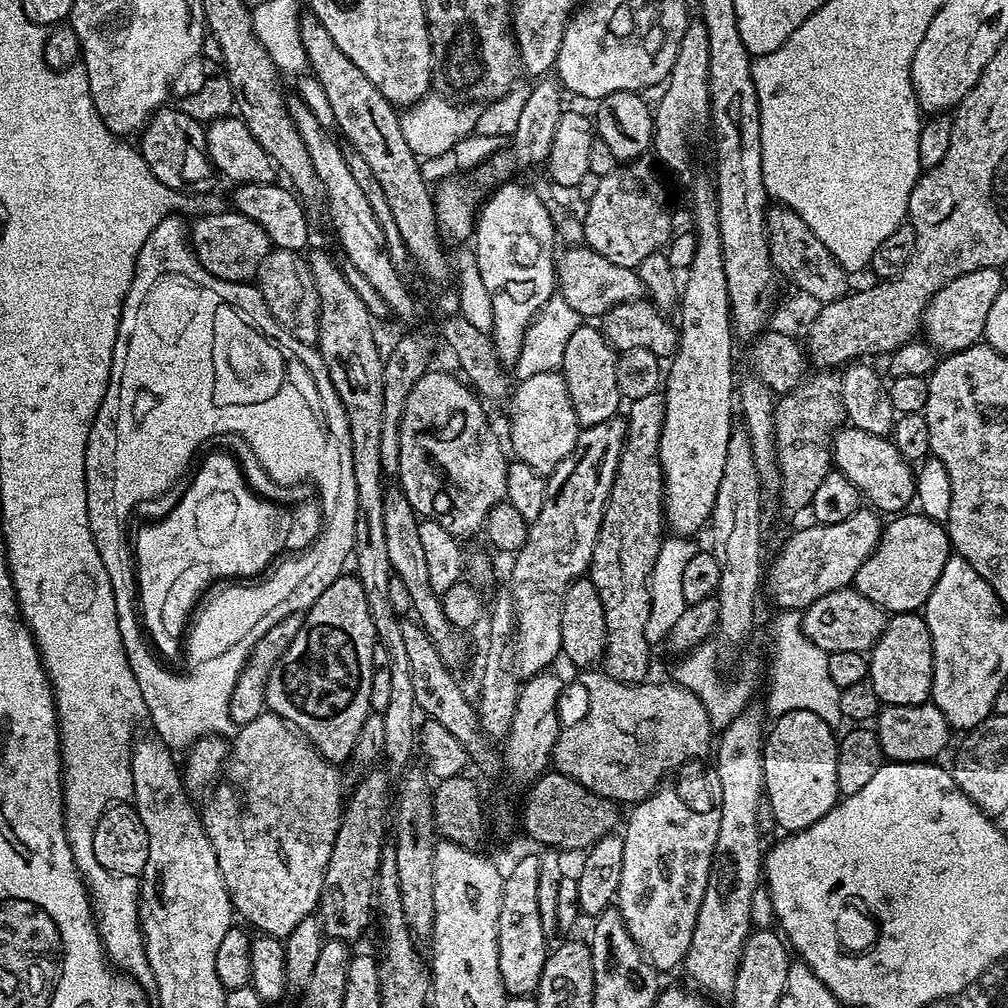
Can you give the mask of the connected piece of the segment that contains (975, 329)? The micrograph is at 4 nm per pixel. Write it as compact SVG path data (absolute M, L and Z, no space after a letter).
M1000 268L974 270L970 274L954 278L946 286L942 286L938 294L934 294L924 311L922 332L923 335L928 335L927 343L937 353L960 352L964 348L972 347L983 337L990 306L1006 286L1006 280L1000 274Z

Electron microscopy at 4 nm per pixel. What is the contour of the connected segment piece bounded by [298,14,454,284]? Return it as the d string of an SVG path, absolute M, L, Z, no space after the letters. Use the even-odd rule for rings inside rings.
M301 15L298 23L302 50L306 50L311 75L316 76L318 82L322 84L323 93L327 95L327 101L330 102L330 107L334 112L334 125L337 129L340 128L341 134L349 140L350 148L357 151L358 154L362 154L363 158L366 158L367 165L374 170L374 175L378 178L383 193L386 194L387 205L394 214L395 225L398 226L398 232L401 234L401 240L405 244L411 261L420 266L426 279L433 280L436 284L444 284L448 279L451 281L454 276L454 264L449 253L448 256L444 253L442 244L444 242L436 222L434 196L430 191L430 184L428 188L423 174L420 173L421 161L414 154L414 150L410 150L406 137L402 135L401 113L384 97L382 90L378 90L378 86L374 86L374 82L370 82L370 78L366 78L366 74L362 74L362 70L358 70L358 66L354 66L354 62L350 62L350 58L346 58L346 54L342 54L342 50L338 50L334 38L330 38L326 26L322 26L322 22L318 22L316 16Z

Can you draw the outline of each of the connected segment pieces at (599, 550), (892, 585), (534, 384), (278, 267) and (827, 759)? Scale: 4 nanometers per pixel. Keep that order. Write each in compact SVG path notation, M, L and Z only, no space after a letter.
M663 391L646 394L627 405L626 434L624 445L618 458L618 470L614 474L608 501L604 503L604 517L594 542L594 554L590 578L602 598L602 610L606 614L606 646L604 647L603 671L615 680L640 682L648 672L648 650L650 643L646 638L646 620L651 610L651 572L662 537L666 532L664 519L664 475L660 469L660 439L662 422L666 418Z
M912 511L907 514L893 515L889 519L892 521L889 524L887 521L881 527L879 542L874 546L870 556L862 562L854 581L857 592L866 598L870 598L870 602L874 602L888 614L920 612L934 590L934 582L938 582L938 578L942 574L942 566L946 566L948 557L954 552L953 546L948 540L948 529L941 521L932 520L919 511Z
M547 372L519 381L515 385L511 404L512 429L508 432L512 439L511 455L526 462L526 466L535 472L551 474L574 450L582 431L574 414L574 406L570 406L570 394L563 375L560 372Z
M276 248L269 252L258 277L260 297L266 302L270 314L298 342L315 345L318 338L318 298L314 278L305 257L298 252Z
M794 710L775 717L764 738L764 795L775 827L791 834L814 826L841 799L836 761L837 733L818 714Z

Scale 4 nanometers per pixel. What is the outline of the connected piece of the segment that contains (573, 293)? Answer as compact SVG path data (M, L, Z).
M579 247L568 248L556 256L556 287L558 295L566 298L581 318L599 318L622 302L641 299L642 285L634 268L618 266L590 247Z

